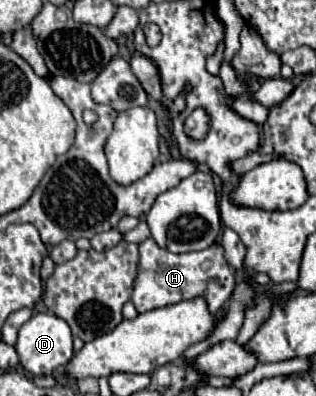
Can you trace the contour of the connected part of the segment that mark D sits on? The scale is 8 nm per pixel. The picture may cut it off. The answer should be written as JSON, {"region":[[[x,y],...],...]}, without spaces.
{"region":[[[34,313],[30,321],[26,321],[18,329],[16,353],[20,357],[20,365],[32,375],[50,375],[54,369],[66,365],[72,359],[72,333],[64,319],[56,317],[54,313]]]}

